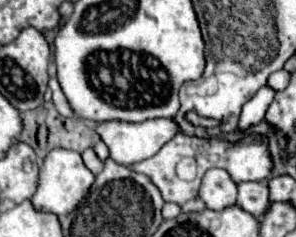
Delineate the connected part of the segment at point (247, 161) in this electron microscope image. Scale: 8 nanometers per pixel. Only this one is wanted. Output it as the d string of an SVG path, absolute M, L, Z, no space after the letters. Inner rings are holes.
M178 133L154 157L130 165L130 169L134 169L136 173L142 173L142 175L150 177L150 181L160 189L166 203L176 203L176 205L184 205L186 201L198 197L202 177L212 167L228 171L228 175L232 177L234 183L244 183L244 181L264 181L264 179L268 179L270 169L272 169L272 161L268 157L268 147L266 147L264 139L242 139L238 143L226 143L220 138L206 139ZM182 159L196 161L196 177L190 179L190 181L184 181L176 173L176 167Z

